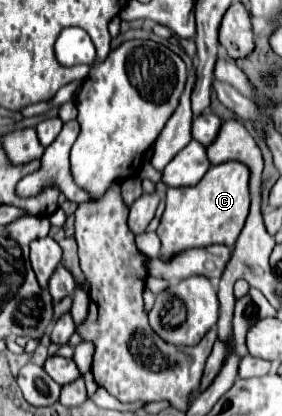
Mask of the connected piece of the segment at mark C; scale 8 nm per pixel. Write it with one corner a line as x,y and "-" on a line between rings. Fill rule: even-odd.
222,162
218,166
212,166
206,172
204,180
194,186
168,188
166,210
156,230
162,240
162,258
170,258
176,252
198,246
232,246
244,226
250,208
248,180
250,168
246,168
242,162

